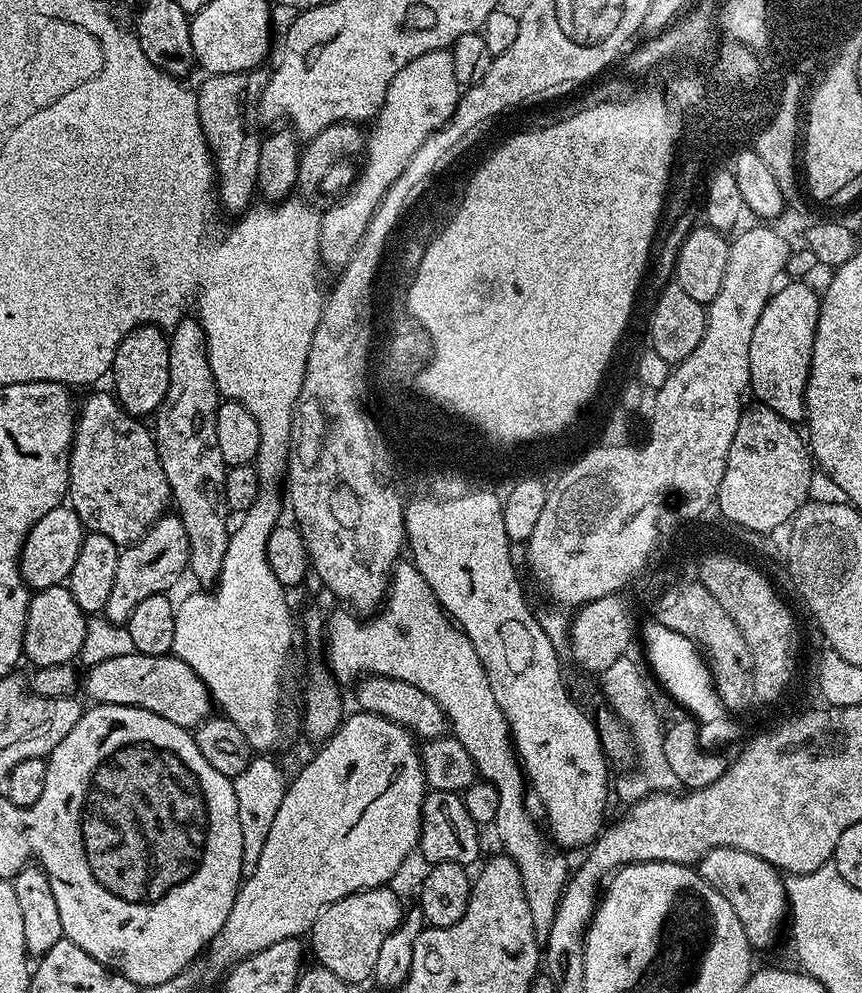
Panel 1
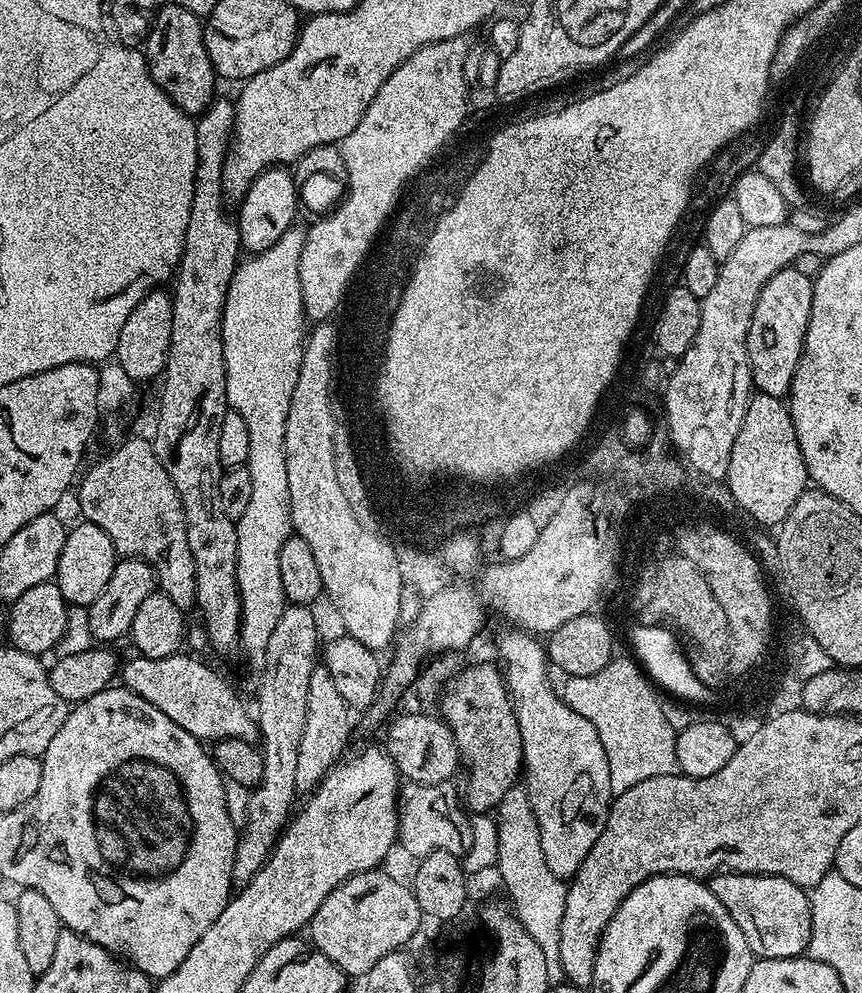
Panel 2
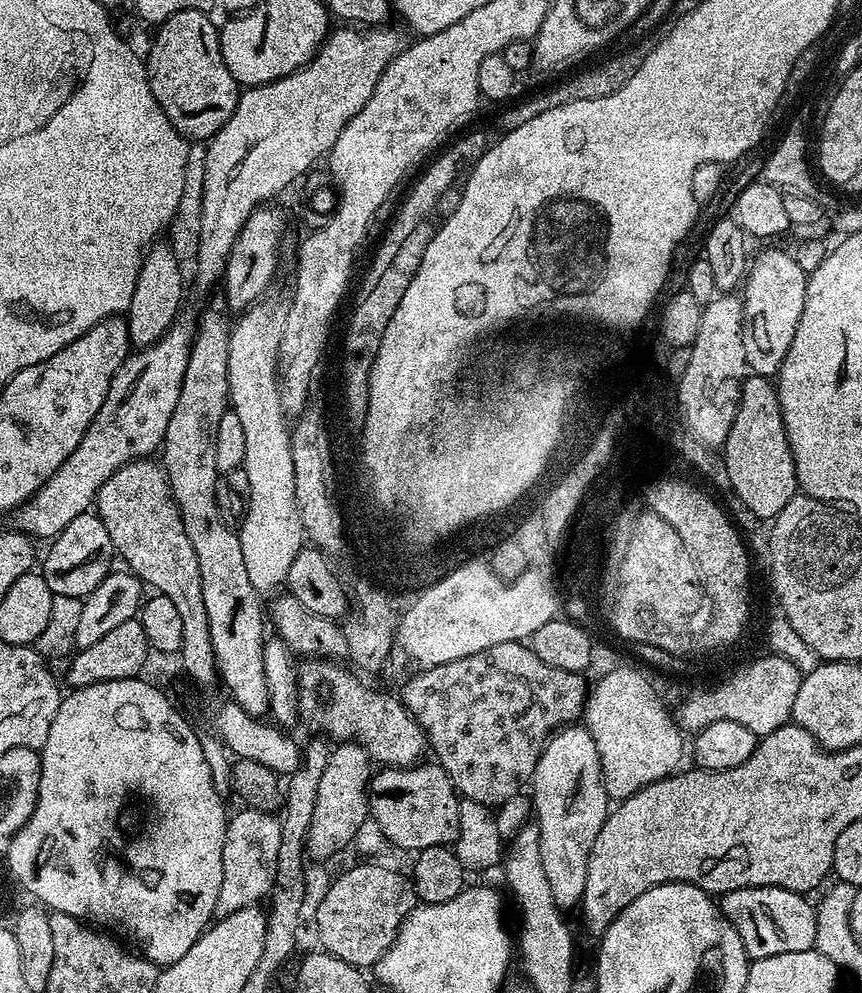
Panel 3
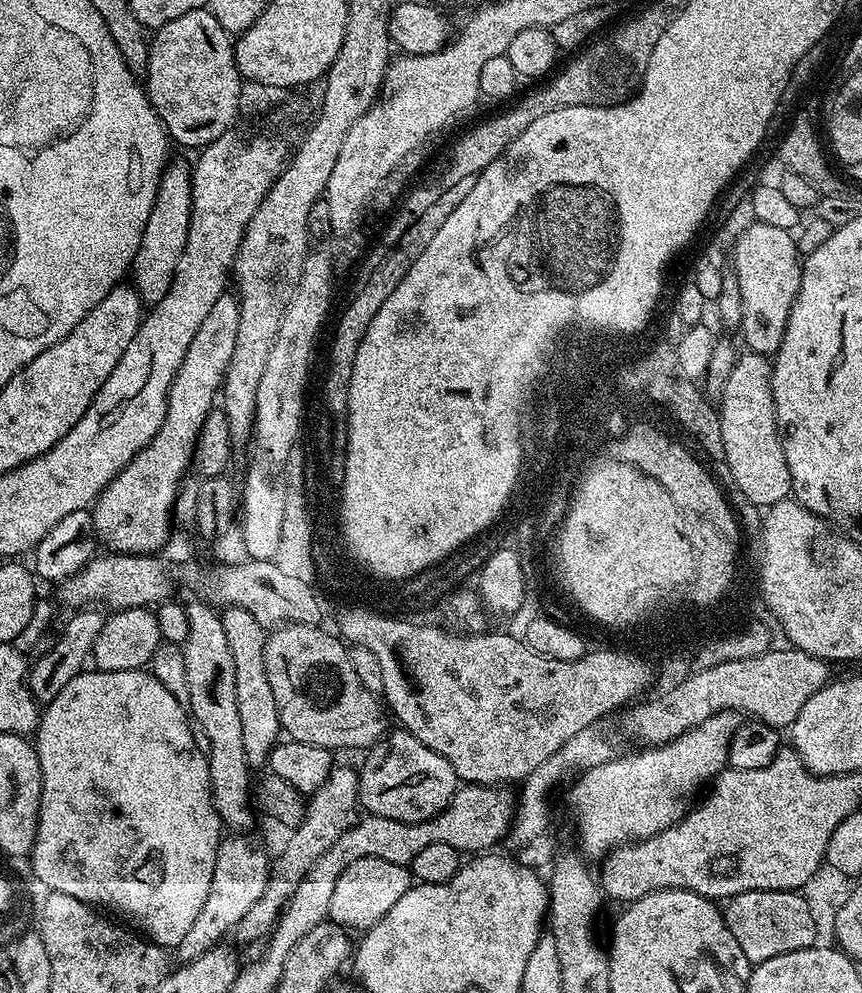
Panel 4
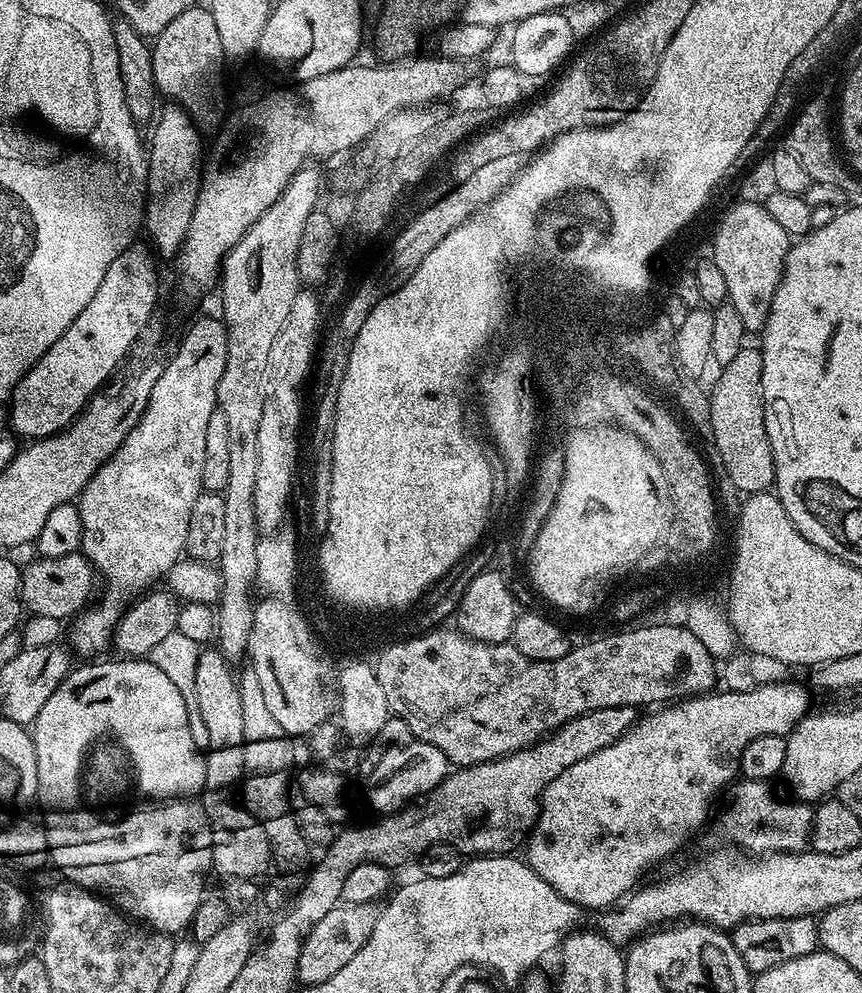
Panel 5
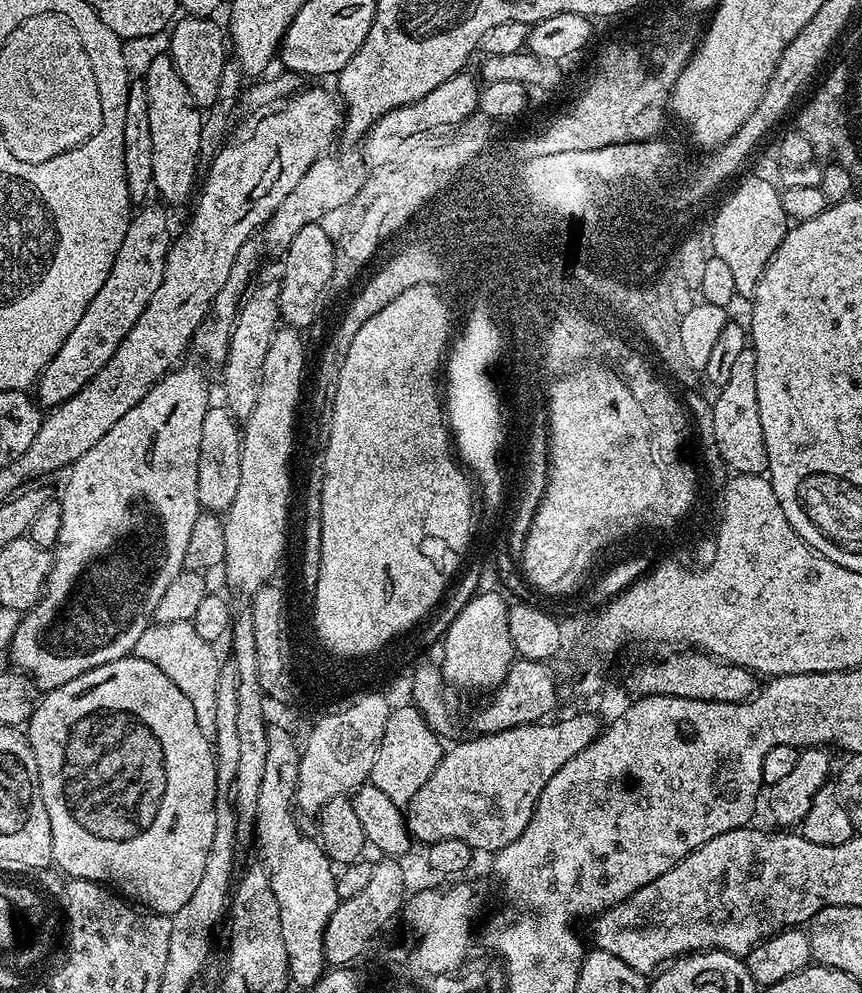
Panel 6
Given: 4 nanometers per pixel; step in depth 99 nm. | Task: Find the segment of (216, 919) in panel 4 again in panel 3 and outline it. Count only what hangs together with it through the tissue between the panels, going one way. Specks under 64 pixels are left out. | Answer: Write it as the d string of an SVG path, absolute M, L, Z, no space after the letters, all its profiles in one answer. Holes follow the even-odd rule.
M242 808L229 819L222 848L222 881L215 902L215 917L228 916L248 905L257 905L269 895L275 881L280 845L280 822L273 814Z

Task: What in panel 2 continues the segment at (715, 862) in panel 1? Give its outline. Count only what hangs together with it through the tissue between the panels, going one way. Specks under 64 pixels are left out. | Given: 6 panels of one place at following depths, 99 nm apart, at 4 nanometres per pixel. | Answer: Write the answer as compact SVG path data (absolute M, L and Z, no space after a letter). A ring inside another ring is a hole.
M717 872L707 881L708 889L726 906L738 930L746 938L753 957L762 960L794 958L807 953L810 942L809 893L781 876L762 876L751 872Z

